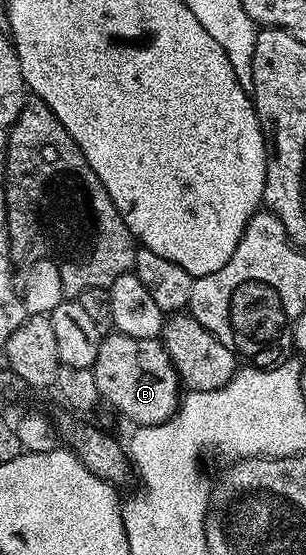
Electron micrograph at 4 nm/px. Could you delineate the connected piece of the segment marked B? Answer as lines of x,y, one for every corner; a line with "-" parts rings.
106,333
91,369
101,393
101,402
110,402
123,417
133,421
134,427
163,424
177,413
183,387
175,372
175,364
171,364
171,356
167,356
167,348
160,338
139,340
135,336

